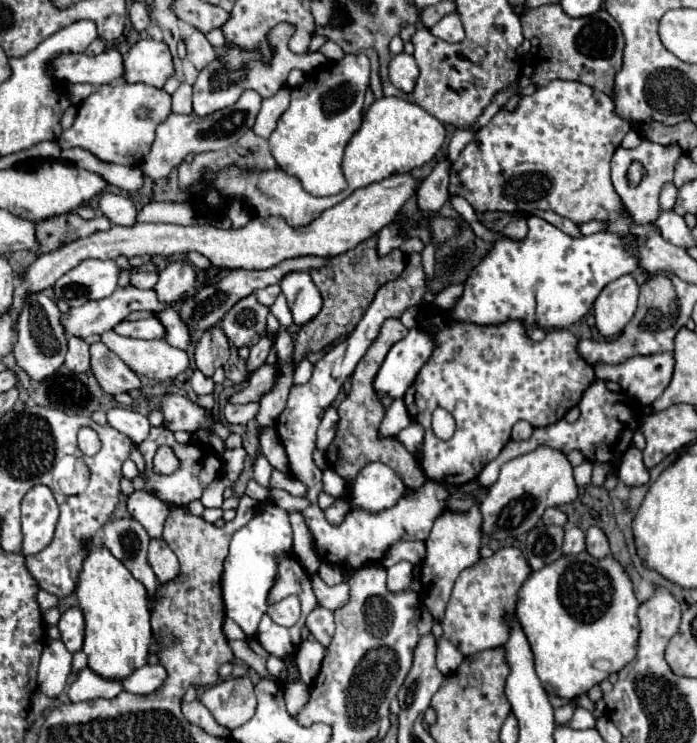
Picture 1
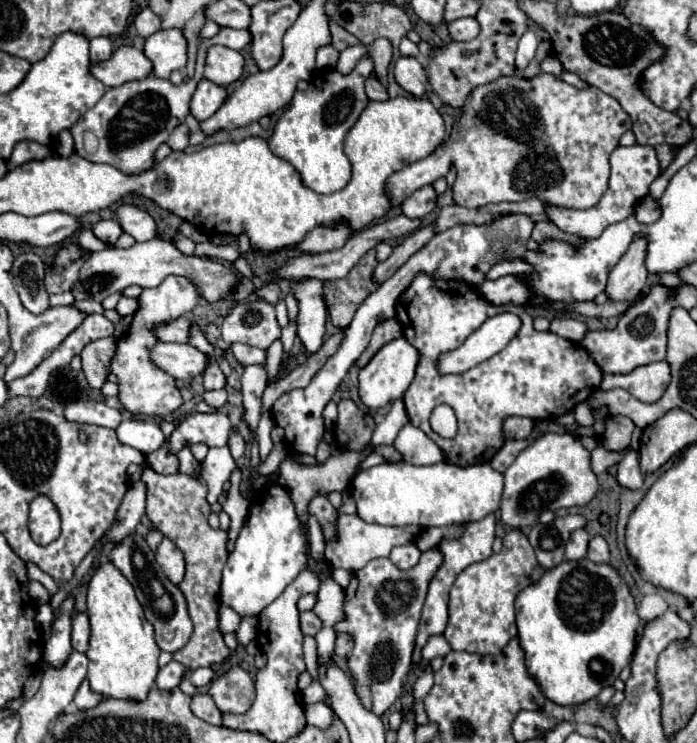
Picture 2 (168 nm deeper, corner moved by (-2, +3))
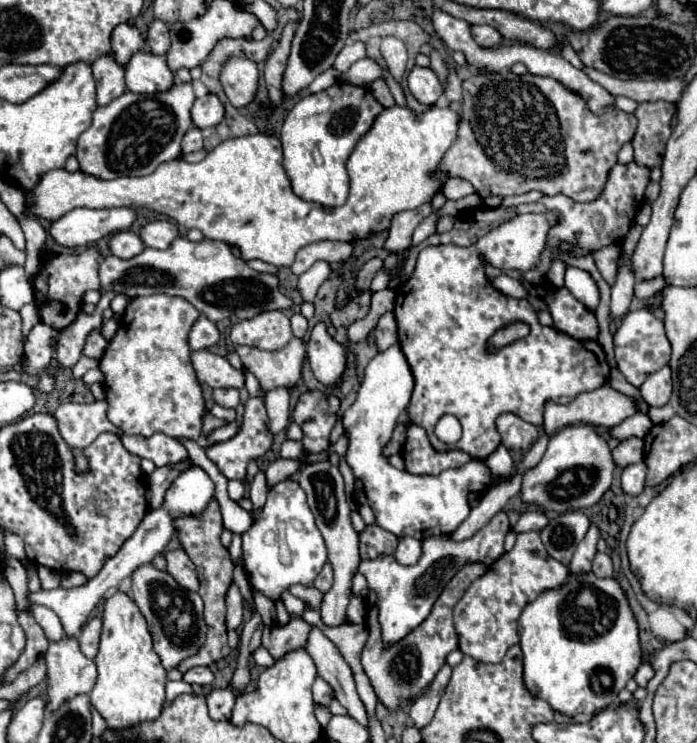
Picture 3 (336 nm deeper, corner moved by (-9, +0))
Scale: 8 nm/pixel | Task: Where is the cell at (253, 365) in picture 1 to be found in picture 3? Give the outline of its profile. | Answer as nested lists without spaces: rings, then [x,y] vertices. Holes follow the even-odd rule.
[[[249,398],[249,402],[245,404],[245,414],[243,414],[243,426],[239,430],[237,436],[233,436],[231,440],[225,442],[217,442],[205,448],[205,454],[217,464],[217,468],[223,472],[225,478],[229,480],[243,480],[245,478],[245,470],[247,464],[251,460],[261,458],[273,444],[273,434],[269,432],[269,418],[265,412],[265,402],[263,398]]]

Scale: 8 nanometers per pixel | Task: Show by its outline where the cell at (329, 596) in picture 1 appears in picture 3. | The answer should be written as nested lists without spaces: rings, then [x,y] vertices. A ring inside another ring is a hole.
[[[283,592],[281,594],[281,602],[283,602],[283,606],[291,612],[291,614],[303,614],[305,612],[305,606],[303,606],[303,600],[301,598],[295,598],[293,594],[289,594],[289,592]]]

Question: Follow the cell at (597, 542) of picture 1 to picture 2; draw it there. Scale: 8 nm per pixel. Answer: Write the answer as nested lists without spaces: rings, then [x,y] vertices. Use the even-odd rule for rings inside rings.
[[[596,535],[590,539],[590,545],[588,545],[588,559],[592,559],[594,563],[608,563],[608,543],[604,537]]]

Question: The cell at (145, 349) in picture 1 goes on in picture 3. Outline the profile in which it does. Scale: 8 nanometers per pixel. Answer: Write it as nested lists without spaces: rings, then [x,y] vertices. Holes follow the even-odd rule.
[[[199,350],[191,356],[193,368],[197,372],[197,378],[203,384],[209,384],[211,388],[237,388],[241,390],[245,386],[245,374],[241,370],[235,370],[227,358],[211,354],[207,350]]]

